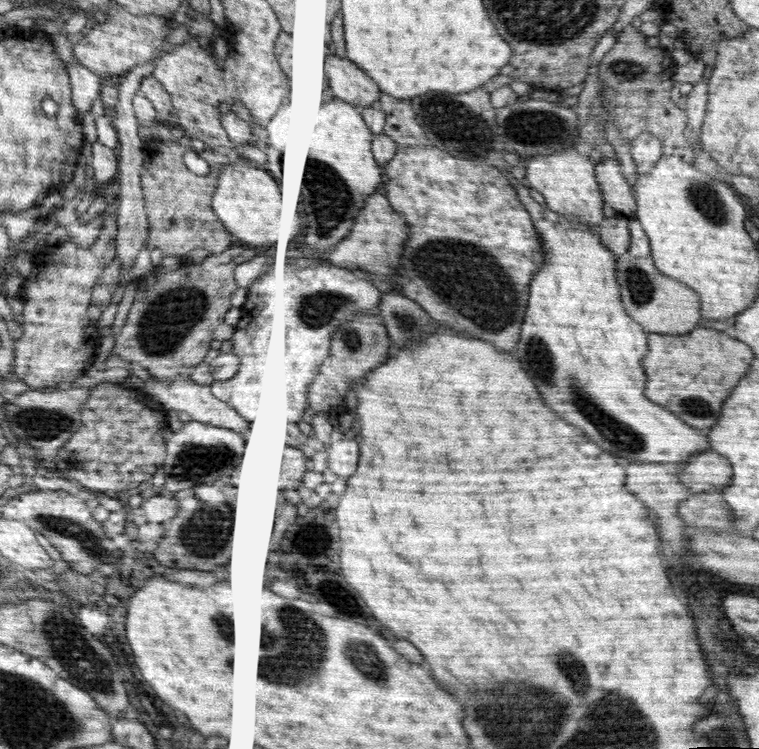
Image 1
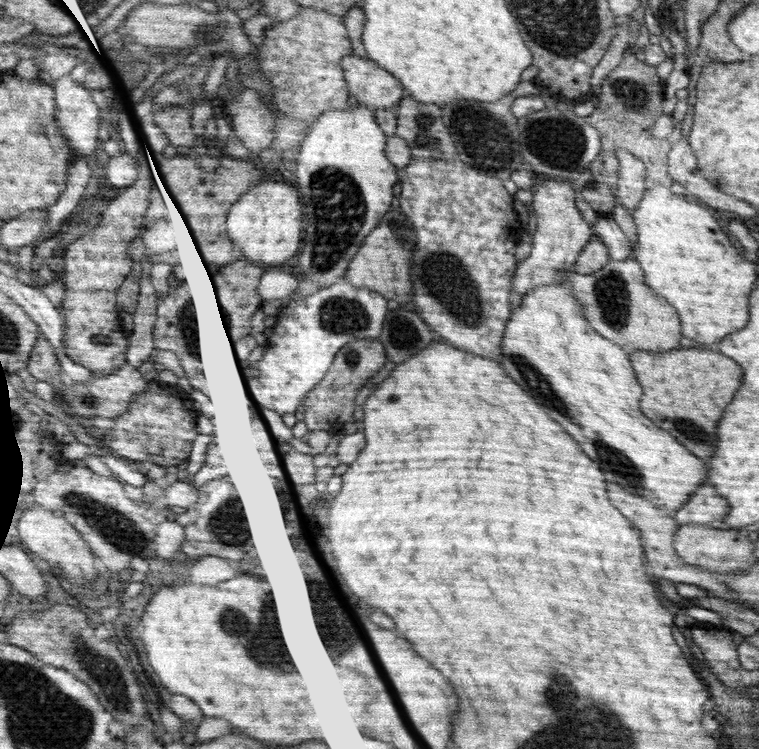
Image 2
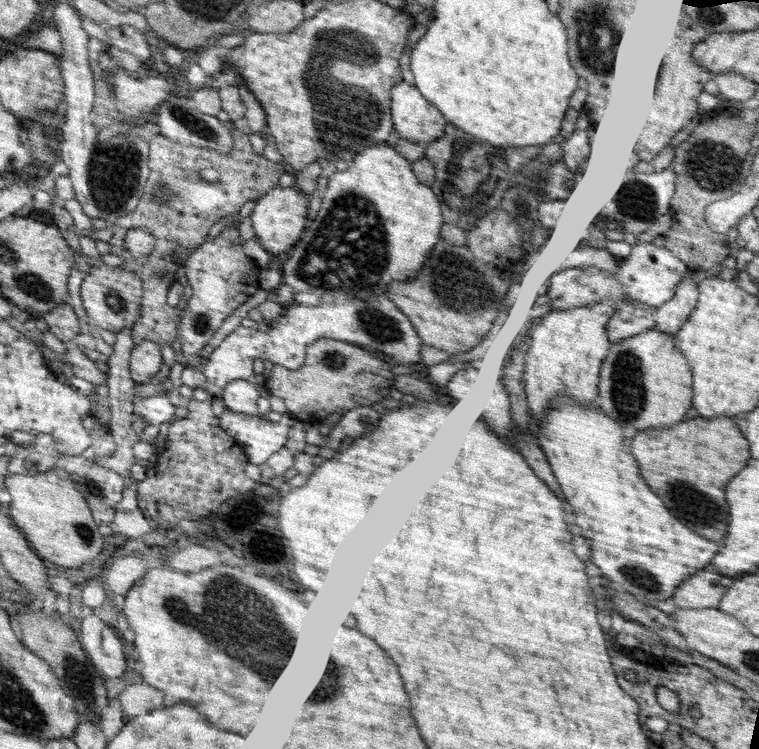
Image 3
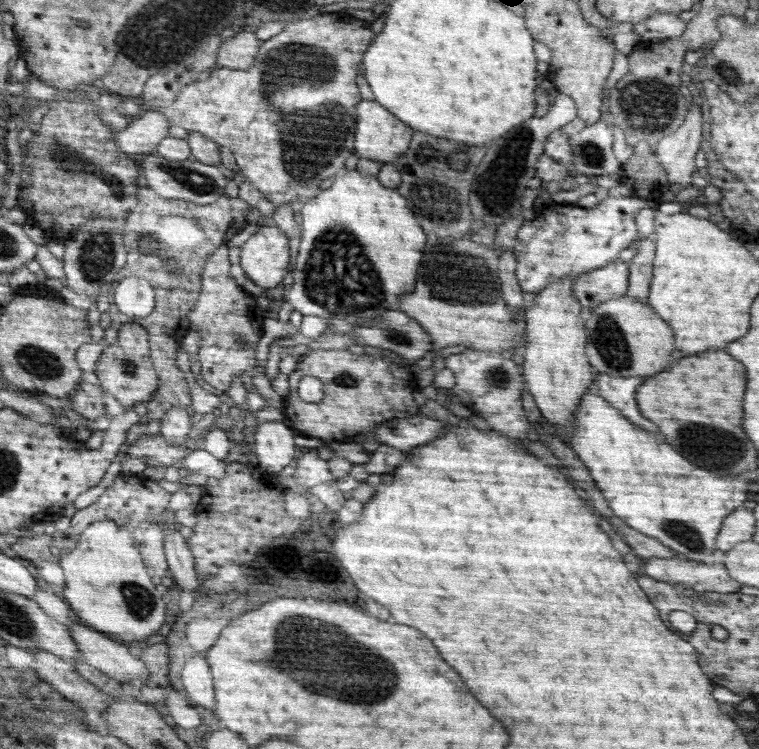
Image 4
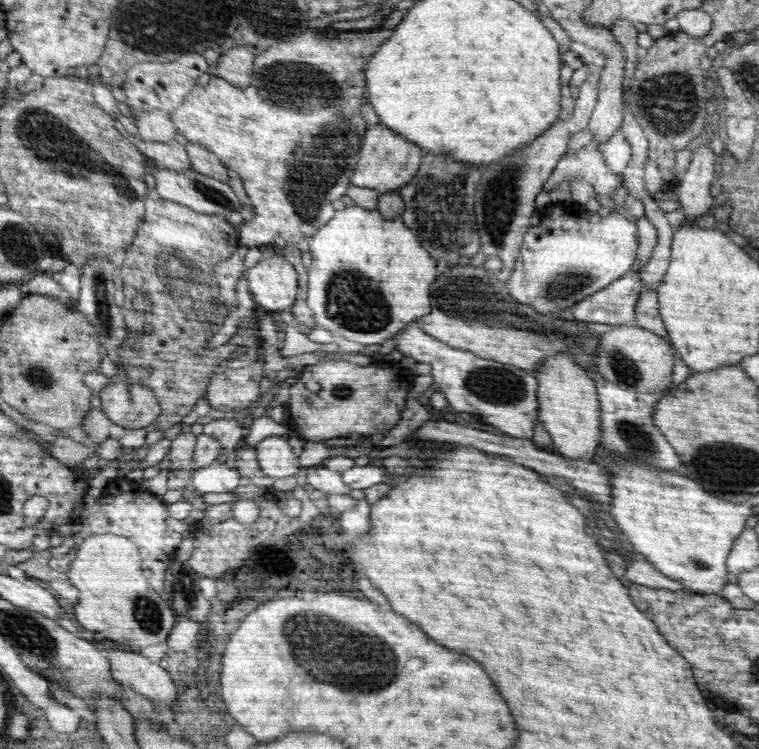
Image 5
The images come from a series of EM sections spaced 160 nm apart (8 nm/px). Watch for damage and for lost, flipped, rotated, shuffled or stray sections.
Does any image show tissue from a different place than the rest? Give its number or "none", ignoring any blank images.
none

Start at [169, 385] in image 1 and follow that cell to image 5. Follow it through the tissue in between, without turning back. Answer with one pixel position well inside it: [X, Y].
[278, 464]

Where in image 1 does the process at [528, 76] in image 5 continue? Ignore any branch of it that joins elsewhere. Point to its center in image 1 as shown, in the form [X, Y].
[411, 37]

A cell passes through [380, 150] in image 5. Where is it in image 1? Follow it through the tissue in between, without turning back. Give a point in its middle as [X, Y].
[348, 82]

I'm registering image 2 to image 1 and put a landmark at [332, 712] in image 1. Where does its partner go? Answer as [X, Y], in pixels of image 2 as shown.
[344, 674]

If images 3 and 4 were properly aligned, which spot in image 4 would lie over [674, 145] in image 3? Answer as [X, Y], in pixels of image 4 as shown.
[602, 85]

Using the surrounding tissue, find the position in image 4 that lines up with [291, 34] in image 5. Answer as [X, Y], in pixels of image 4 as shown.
[305, 17]

